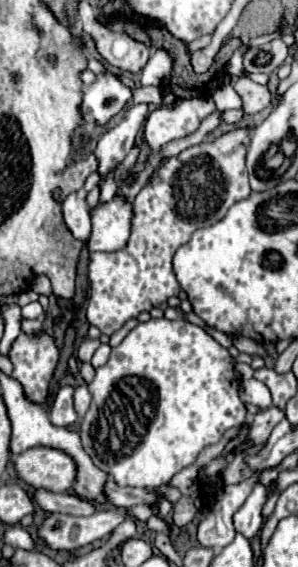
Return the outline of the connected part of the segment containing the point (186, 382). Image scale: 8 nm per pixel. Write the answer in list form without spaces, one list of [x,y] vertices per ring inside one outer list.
[[[162,317],[162,319],[150,319],[146,323],[140,323],[136,329],[132,329],[124,337],[124,341],[118,347],[112,349],[108,363],[96,369],[96,377],[88,387],[90,387],[90,393],[92,393],[92,405],[90,405],[88,413],[84,415],[84,419],[80,421],[82,447],[92,457],[94,463],[100,463],[100,467],[116,467],[116,475],[113,475],[113,479],[115,480],[116,476],[116,485],[120,485],[120,487],[158,487],[158,485],[170,483],[170,479],[178,471],[182,471],[184,467],[188,467],[196,461],[198,453],[204,447],[218,443],[226,429],[244,423],[246,413],[248,413],[246,405],[238,397],[240,381],[238,381],[238,375],[236,375],[236,369],[234,369],[234,359],[230,357],[230,353],[220,343],[216,343],[204,329],[192,325],[190,321],[184,321],[184,319],[168,321],[168,319]]]

